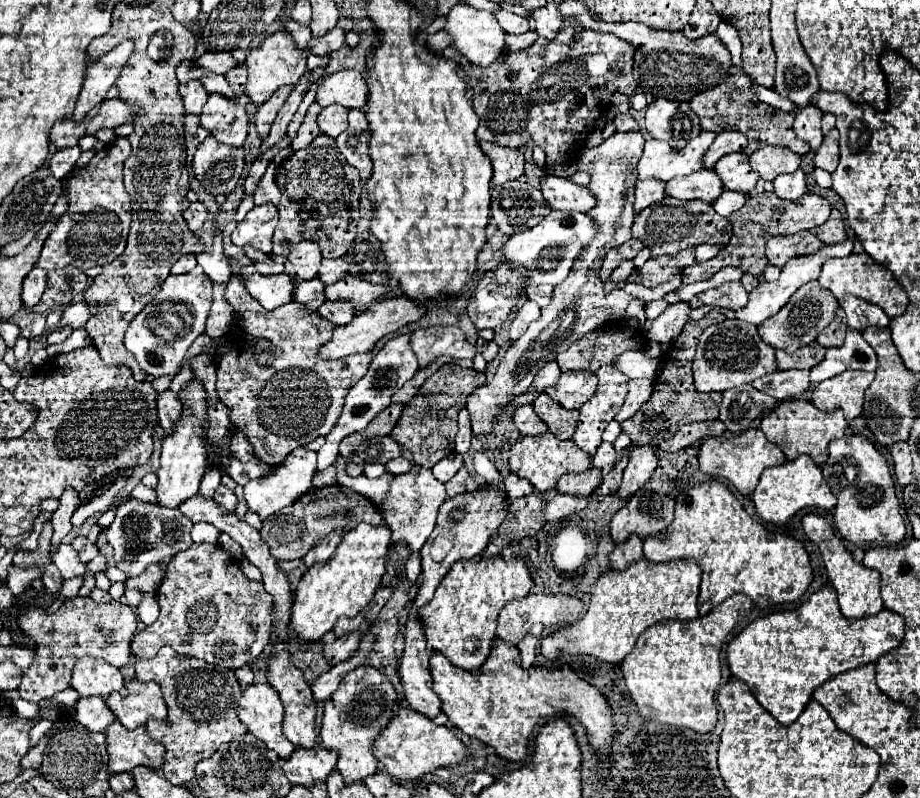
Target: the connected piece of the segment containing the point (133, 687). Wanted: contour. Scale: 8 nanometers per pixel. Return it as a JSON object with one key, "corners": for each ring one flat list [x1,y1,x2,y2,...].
{"corners":[[131,680,125,686,129,690,127,698,121,698,115,692,105,702,127,730,145,726,149,718,155,718,155,720,167,718,167,706,163,702,161,688,155,682,143,684,139,680]]}

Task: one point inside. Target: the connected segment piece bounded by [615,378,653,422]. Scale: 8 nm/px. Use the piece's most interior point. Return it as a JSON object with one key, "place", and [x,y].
{"place":[639,390]}

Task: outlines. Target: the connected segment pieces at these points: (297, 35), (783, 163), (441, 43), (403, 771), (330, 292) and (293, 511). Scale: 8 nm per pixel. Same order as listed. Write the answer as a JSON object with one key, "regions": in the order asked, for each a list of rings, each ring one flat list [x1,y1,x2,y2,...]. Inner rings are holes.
{"regions":[[[289,20,285,24,285,30,291,34,291,38,297,42,297,48,303,48,303,50,309,50,309,40,311,40,311,30,305,28,305,26,299,26,297,22]],[[763,146,755,150,751,156,753,170,763,180,775,180,779,174,789,174,801,166,803,156,787,150,785,146]],[[441,30,441,32,433,34,433,36,427,36,425,46,429,48,429,52,441,52,441,50,445,50,449,46,449,42,451,42,451,38,447,36,447,32]],[[399,708,399,714,375,740,373,750,379,758,379,764,383,764,383,768,399,780,421,778,423,774,435,772,437,768,473,760,473,756,469,754,465,744,453,734,453,730,437,726,433,720,427,720,427,716,421,716,411,708]],[[347,274,339,282,325,288,325,298,327,300,347,300,353,304,357,312,363,312,369,308,371,302,379,300,387,292,389,292,389,286,375,286,375,284,363,282]],[[339,484,325,486,325,488,311,488,303,498,295,500,295,504,271,514,271,518,263,520,261,536,269,546,273,558,277,560,295,560,303,558,315,544,319,544,325,536,335,530,349,532,359,522,369,522,371,526,381,526,383,518,375,504,371,504,365,496,343,488],[353,522,353,526,351,526]]]}

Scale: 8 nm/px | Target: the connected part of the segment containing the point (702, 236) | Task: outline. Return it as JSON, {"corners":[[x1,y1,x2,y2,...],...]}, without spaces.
{"corners":[[663,198,657,204,641,210,633,222,633,238,641,240,645,248,651,250,653,256,661,254,677,254,685,248,695,248,699,244,715,244,723,246,729,244,731,238,731,224,723,216,719,216,711,204,699,200,677,200,677,198]]}

